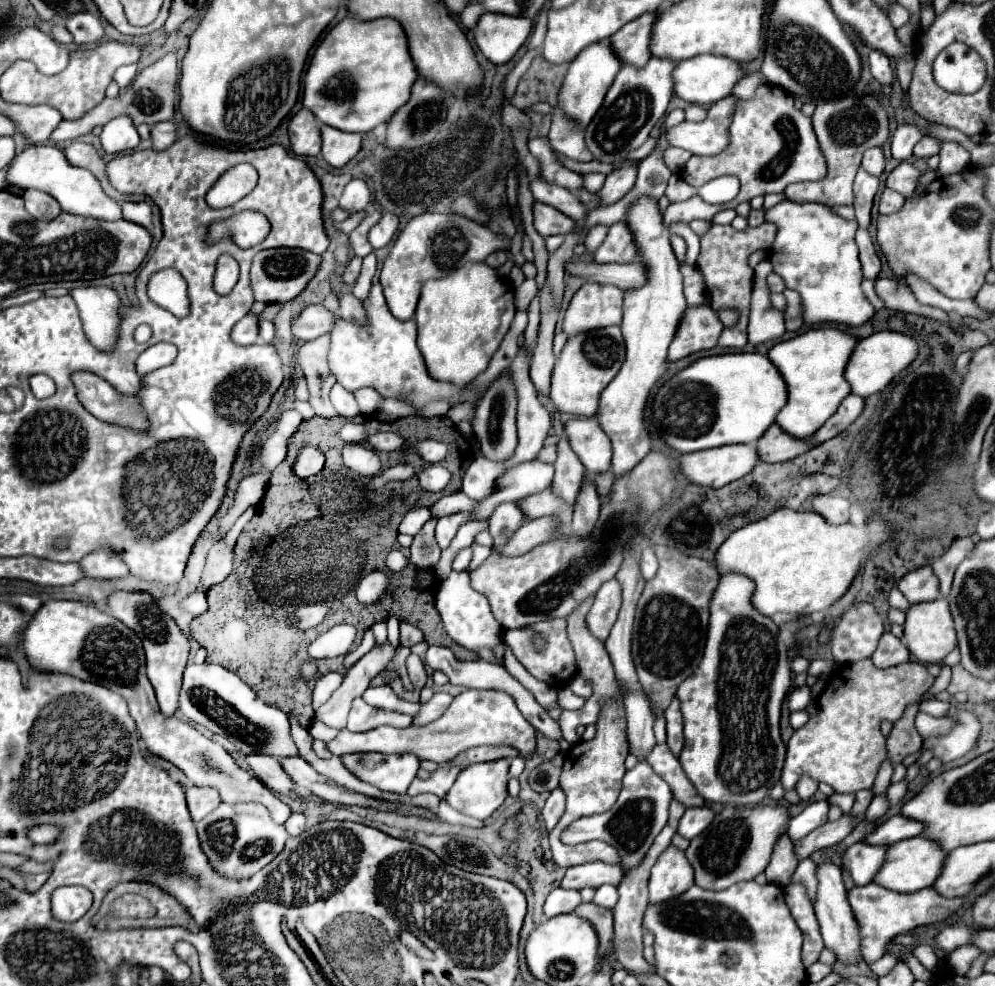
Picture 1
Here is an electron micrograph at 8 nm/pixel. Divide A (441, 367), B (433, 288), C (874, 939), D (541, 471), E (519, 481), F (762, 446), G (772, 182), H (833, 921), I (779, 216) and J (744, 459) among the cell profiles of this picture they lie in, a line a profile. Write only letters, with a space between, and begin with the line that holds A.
A B
C
D E
F
G
H
I
J

